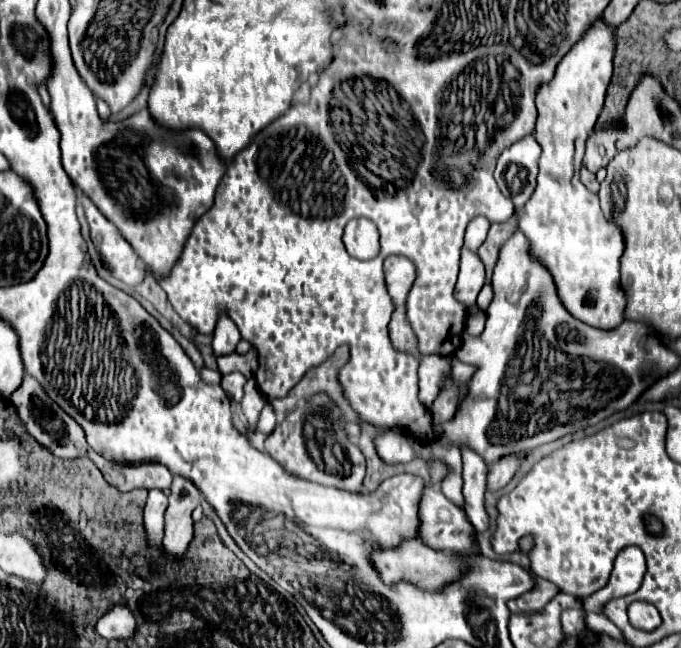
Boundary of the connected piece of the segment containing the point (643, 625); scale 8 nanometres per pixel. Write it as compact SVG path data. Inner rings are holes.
M631 603L631 625L637 629L647 629L647 631L657 629L661 625L661 615L649 603Z

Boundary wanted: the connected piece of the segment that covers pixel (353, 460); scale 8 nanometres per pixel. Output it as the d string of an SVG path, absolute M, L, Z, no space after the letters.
M315 395L313 399L299 403L299 407L265 439L265 451L295 477L353 493L363 491L365 457L345 435L341 413L327 395Z

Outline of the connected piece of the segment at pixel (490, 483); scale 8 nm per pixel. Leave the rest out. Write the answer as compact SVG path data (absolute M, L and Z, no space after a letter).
M511 455L511 457L503 457L497 463L491 463L491 475L487 477L487 489L497 491L501 487L505 487L509 483L509 479L515 475L519 467L519 457Z

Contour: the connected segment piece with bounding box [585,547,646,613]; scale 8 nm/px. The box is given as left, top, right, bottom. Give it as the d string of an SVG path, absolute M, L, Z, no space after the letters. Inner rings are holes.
M635 547L623 549L619 553L617 561L615 561L609 583L601 591L597 591L595 595L591 595L585 601L585 609L599 613L599 609L603 609L603 605L607 601L611 601L613 597L618 598L637 591L641 586L643 573L645 572L646 561L645 557L643 557L643 551L635 549Z

